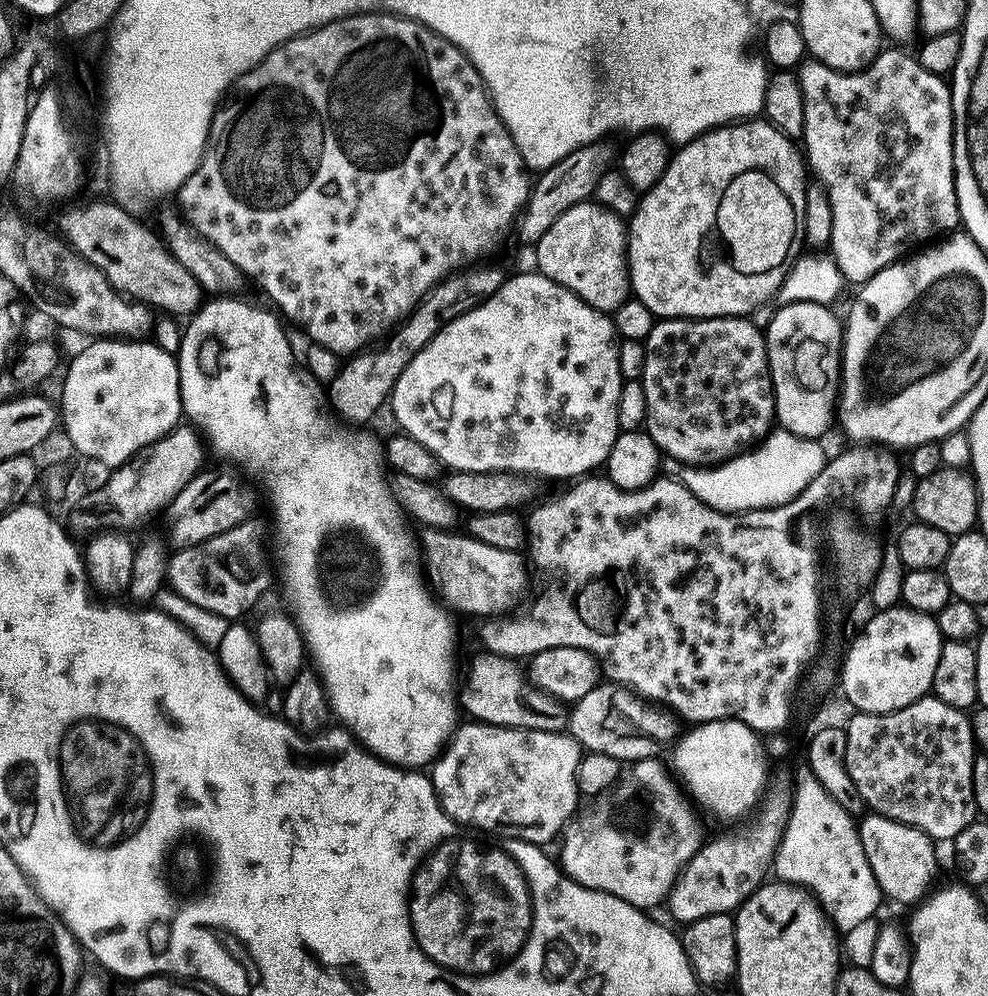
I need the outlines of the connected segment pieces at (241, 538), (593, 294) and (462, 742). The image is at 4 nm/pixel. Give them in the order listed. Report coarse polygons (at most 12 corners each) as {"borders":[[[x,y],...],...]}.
{"borders":[[[252,521],[168,557],[167,583],[239,621],[272,584]],[[570,206],[534,245],[541,276],[614,314],[630,299],[626,224]],[[461,723],[430,765],[445,817],[541,846],[577,811],[580,743]]]}

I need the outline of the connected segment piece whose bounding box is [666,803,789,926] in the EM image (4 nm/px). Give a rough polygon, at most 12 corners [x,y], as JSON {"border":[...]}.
{"border":[[789,805],[752,836],[701,843],[668,891],[680,926],[732,914],[765,883]]}

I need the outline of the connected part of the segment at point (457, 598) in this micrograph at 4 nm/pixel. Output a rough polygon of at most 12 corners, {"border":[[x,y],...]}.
{"border":[[425,527],[435,599],[504,614],[524,588],[519,551]]}

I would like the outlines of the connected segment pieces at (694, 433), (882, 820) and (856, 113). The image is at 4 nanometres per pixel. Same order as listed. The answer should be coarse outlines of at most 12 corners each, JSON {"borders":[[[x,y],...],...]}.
{"borders":[[[660,318],[643,340],[644,428],[708,466],[776,403],[761,325]],[[861,815],[862,849],[883,895],[929,891],[937,845],[914,826]],[[899,47],[798,68],[830,255],[863,284],[961,227],[952,93]]]}

